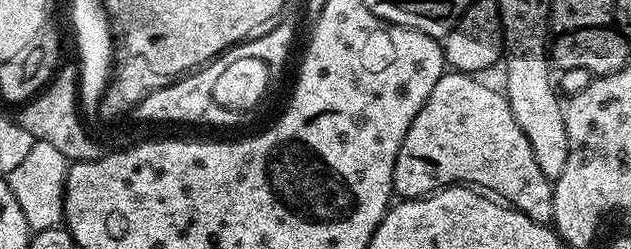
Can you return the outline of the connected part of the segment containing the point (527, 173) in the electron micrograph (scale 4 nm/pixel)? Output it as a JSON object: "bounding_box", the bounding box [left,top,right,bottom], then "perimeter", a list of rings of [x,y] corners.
{"bounding_box":[392,71,555,225],"perimeter":[[[458,71],[444,72],[443,77],[437,79],[437,87],[433,87],[429,99],[425,99],[421,111],[417,111],[401,143],[401,151],[397,151],[392,190],[400,198],[414,199],[429,197],[435,190],[446,189],[449,185],[466,185],[502,199],[537,223],[551,225],[555,194],[553,183],[541,172],[541,167],[537,167],[533,147],[529,147],[529,139],[525,139],[521,127],[517,127],[517,119],[513,119],[506,96],[479,80],[483,79]]]}

